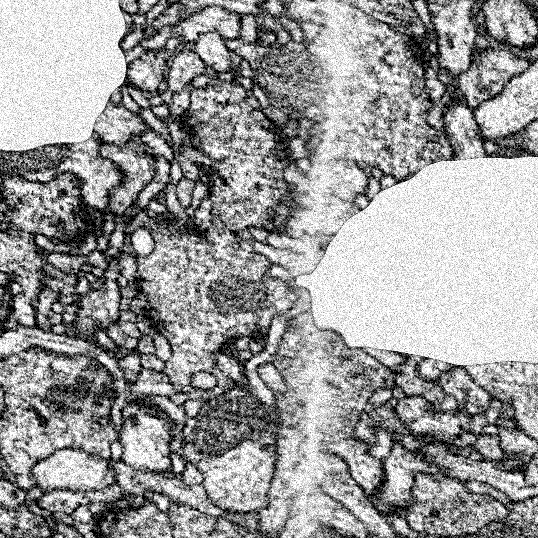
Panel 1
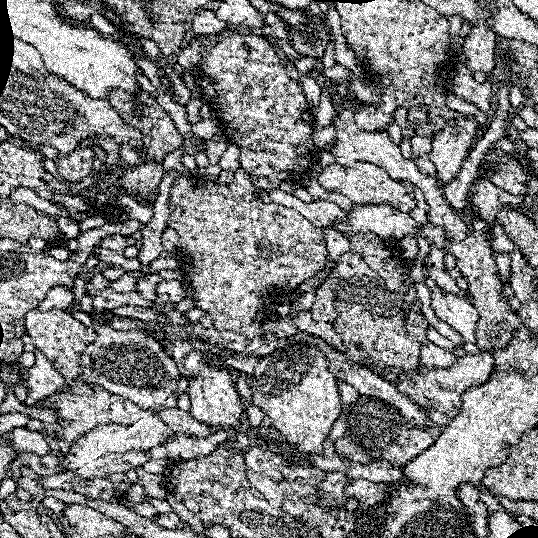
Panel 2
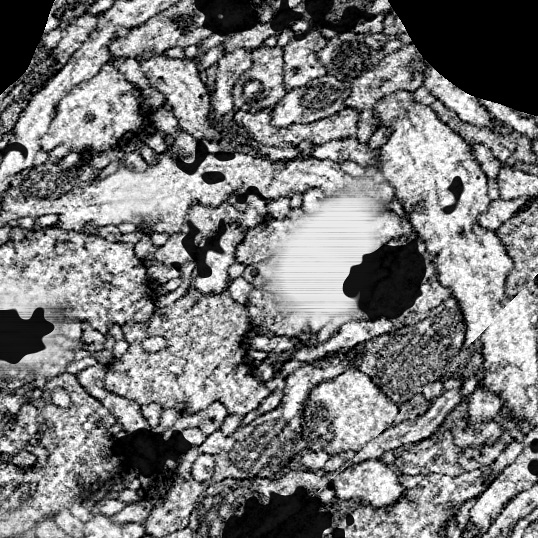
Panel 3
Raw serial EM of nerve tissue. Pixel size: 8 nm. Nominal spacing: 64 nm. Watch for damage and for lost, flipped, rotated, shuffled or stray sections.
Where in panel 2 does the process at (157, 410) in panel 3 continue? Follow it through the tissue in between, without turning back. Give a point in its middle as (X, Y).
(171, 241)

